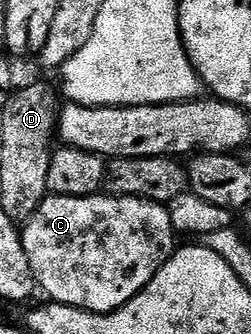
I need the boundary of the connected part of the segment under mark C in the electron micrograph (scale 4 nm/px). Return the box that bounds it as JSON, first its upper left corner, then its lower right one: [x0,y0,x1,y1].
[23,193,178,313]

